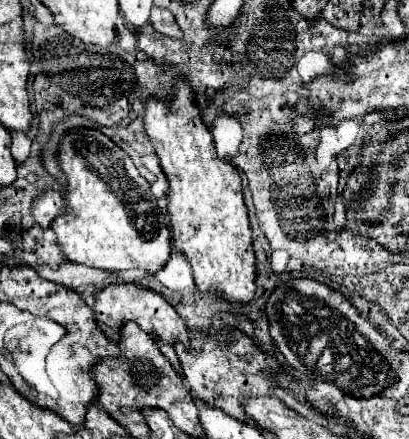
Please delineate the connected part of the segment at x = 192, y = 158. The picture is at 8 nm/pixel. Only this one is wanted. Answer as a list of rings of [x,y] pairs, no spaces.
[[[176,80],[174,86],[176,86],[176,100],[172,102],[172,108],[166,108],[164,102],[160,100],[152,100],[152,104],[146,104],[146,112],[144,112],[146,134],[150,136],[150,142],[160,158],[160,166],[170,184],[168,214],[170,214],[170,226],[174,232],[174,246],[190,262],[192,276],[198,290],[214,292],[228,302],[250,304],[256,292],[256,284],[254,284],[256,258],[252,248],[252,230],[248,224],[248,210],[242,196],[240,172],[230,162],[224,162],[218,158],[212,134],[202,124],[198,108],[194,106],[194,94],[190,84]]]

